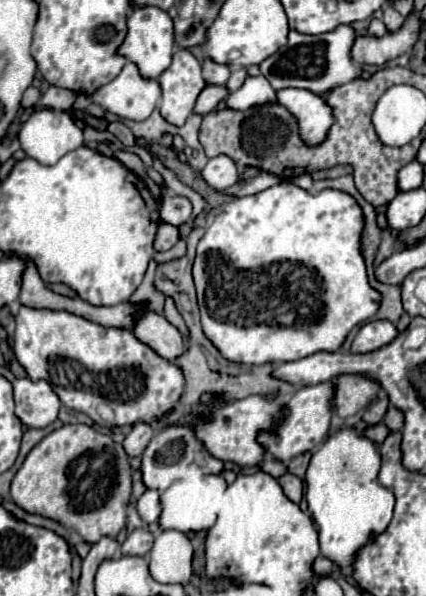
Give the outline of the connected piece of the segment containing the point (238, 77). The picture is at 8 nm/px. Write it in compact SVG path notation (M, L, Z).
M236 68L236 70L232 70L232 74L230 74L228 82L226 82L226 88L228 88L228 92L234 92L234 90L238 90L238 88L242 86L244 78L246 78L246 68Z

